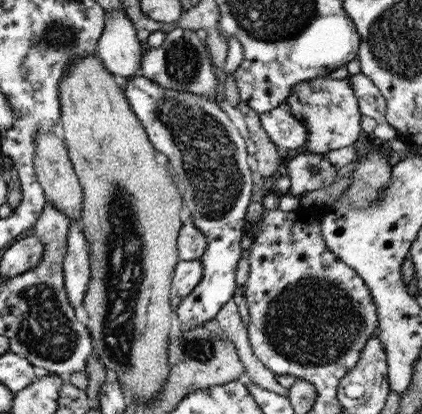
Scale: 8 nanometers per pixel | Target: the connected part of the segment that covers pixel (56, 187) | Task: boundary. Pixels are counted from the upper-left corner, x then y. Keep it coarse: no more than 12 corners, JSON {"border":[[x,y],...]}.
{"border":[[36,133],[47,202],[82,221],[83,190],[59,133]]}

